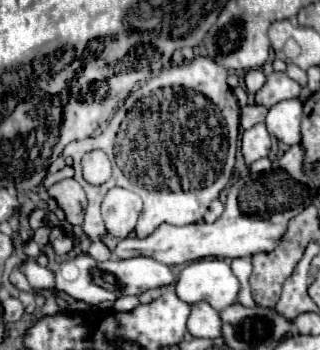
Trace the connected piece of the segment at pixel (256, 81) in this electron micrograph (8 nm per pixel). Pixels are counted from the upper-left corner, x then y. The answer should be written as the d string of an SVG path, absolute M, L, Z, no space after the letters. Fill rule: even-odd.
M249 70L245 74L245 86L247 86L247 92L251 92L251 94L259 92L265 82L267 82L267 78L265 78L265 74L261 70Z

